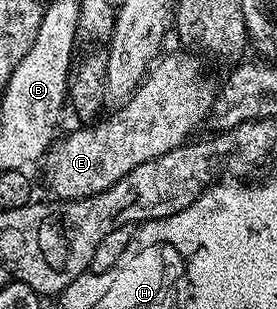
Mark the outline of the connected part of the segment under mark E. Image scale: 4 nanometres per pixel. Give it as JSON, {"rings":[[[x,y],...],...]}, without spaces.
{"rings":[[[164,54],[152,66],[147,78],[139,84],[134,95],[116,110],[119,112],[112,119],[104,118],[94,125],[83,125],[80,131],[73,132],[65,139],[60,138],[52,146],[45,156],[45,164],[47,163],[47,183],[51,186],[51,191],[55,194],[52,196],[56,200],[84,199],[101,193],[117,185],[117,181],[121,181],[125,173],[133,173],[137,165],[145,165],[145,161],[153,161],[153,157],[161,157],[172,151],[174,147],[182,147],[188,142],[187,134],[206,115],[208,118],[212,114],[217,102],[217,86],[215,87],[214,81],[203,72],[204,60],[198,54],[183,54],[187,55]]]}

